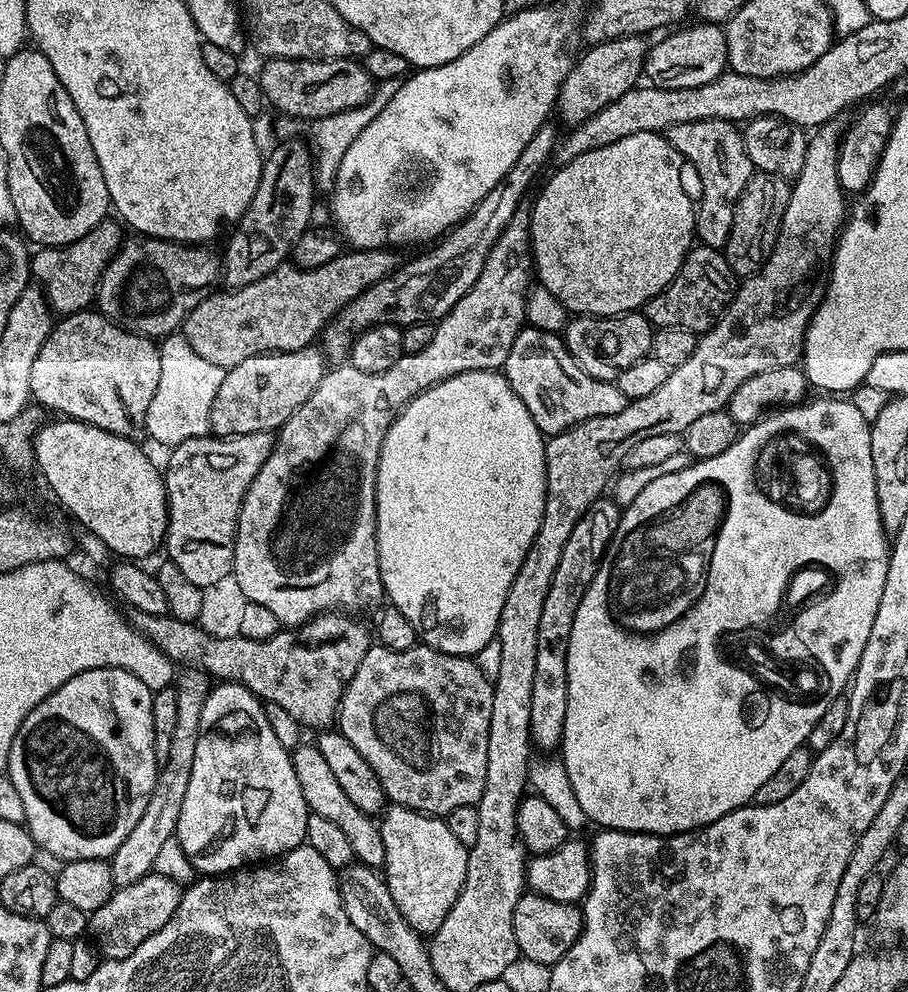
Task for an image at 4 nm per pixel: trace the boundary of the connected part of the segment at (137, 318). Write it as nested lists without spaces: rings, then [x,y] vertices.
[[[155,238],[125,239],[122,247],[116,251],[111,262],[106,266],[96,290],[95,303],[100,315],[107,320],[125,328],[128,332],[136,332],[149,338],[171,336],[183,325],[184,319],[210,294],[212,283],[217,283],[222,272],[222,260],[219,255],[211,252],[208,246],[191,244],[174,244],[171,240]]]

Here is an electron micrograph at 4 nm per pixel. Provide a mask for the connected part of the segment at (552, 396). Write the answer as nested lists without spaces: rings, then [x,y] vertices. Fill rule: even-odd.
[[[531,326],[521,328],[518,338],[514,338],[514,346],[510,346],[510,354],[506,354],[502,371],[545,437],[556,436],[590,418],[622,414],[628,404],[615,382],[586,374],[582,366],[574,362],[563,339],[554,332]]]

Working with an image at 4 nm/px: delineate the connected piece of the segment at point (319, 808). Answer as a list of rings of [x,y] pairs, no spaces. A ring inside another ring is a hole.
[[[297,747],[291,753],[291,757],[298,774],[298,782],[302,786],[302,794],[308,803],[309,813],[322,818],[330,818],[330,822],[338,822],[340,829],[346,833],[350,846],[354,846],[356,860],[373,870],[383,869],[386,850],[382,842],[379,823],[369,813],[358,810],[358,806],[354,806],[354,802],[350,802],[350,798],[346,798],[338,778],[334,778],[334,773],[317,748],[304,747]]]

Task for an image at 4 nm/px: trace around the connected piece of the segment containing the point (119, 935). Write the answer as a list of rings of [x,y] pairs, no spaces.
[[[155,870],[138,878],[138,882],[117,887],[112,897],[102,902],[102,906],[98,906],[98,910],[91,912],[88,918],[90,936],[99,948],[101,957],[121,960],[134,954],[134,950],[138,950],[138,946],[142,946],[150,934],[158,934],[158,930],[170,922],[174,910],[178,910],[181,895],[181,885]]]

